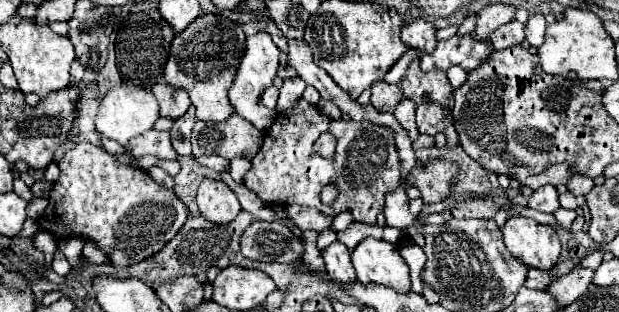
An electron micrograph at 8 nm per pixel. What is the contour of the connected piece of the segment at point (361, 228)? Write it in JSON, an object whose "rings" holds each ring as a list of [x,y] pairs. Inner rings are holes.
{"rings":[[[355,221],[355,223],[351,223],[345,231],[337,233],[337,239],[343,239],[343,243],[347,243],[349,251],[353,251],[353,247],[355,247],[363,237],[375,237],[375,239],[379,239],[379,237],[383,237],[383,227],[381,227],[379,223],[367,225],[367,223]]]}

